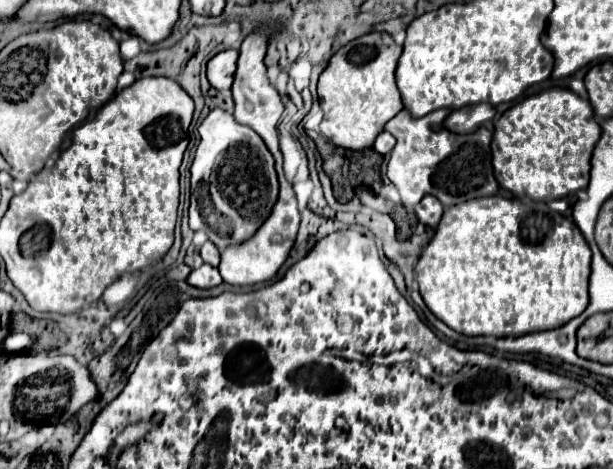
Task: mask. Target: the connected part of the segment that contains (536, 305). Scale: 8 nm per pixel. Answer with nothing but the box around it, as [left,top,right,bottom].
[414,195,590,337]

